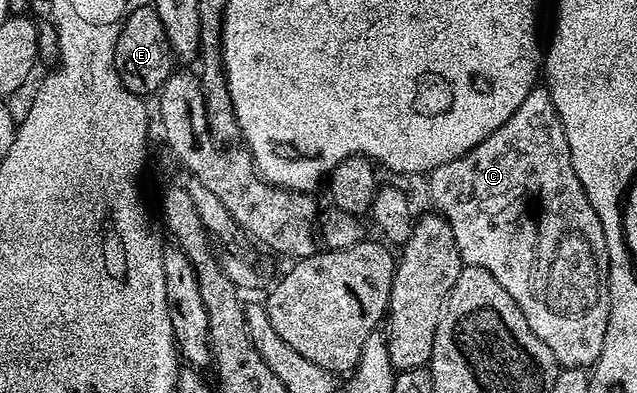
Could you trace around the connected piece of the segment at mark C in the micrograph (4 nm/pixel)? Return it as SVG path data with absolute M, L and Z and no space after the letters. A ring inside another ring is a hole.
M547 88L532 89L530 95L526 95L526 99L522 99L522 107L518 107L518 111L514 111L514 115L510 115L510 119L506 119L506 123L502 123L502 127L498 127L498 131L494 131L494 135L482 139L482 143L478 143L478 147L466 151L466 155L462 155L458 159L450 159L450 163L442 163L442 167L427 174L426 181L428 181L428 193L432 196L433 203L436 204L433 205L435 212L446 218L454 231L454 243L458 243L460 258L464 260L465 265L486 267L486 271L490 271L490 275L494 275L494 279L498 279L498 283L502 283L502 287L506 287L506 291L510 291L510 299L514 299L514 303L518 303L522 315L526 315L526 323L530 323L530 331L534 331L534 335L538 335L538 339L542 339L542 343L546 343L546 347L550 347L557 366L566 369L587 370L595 365L596 360L602 355L602 343L606 339L606 323L608 322L606 235L602 231L602 223L598 223L598 215L594 211L582 183L578 183L578 175L574 175L574 163L570 159L566 131L562 127L562 119L554 107L554 99Z

